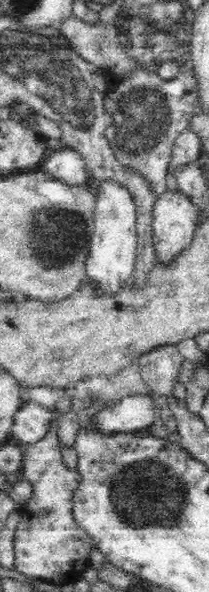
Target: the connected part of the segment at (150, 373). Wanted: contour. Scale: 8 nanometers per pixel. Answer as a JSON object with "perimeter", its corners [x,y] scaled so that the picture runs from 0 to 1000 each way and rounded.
{"perimeter":[[[833,581],[746,586],[656,605],[679,647],[708,654],[761,684],[804,679],[833,650],[852,650],[852,625],[880,605]]]}

